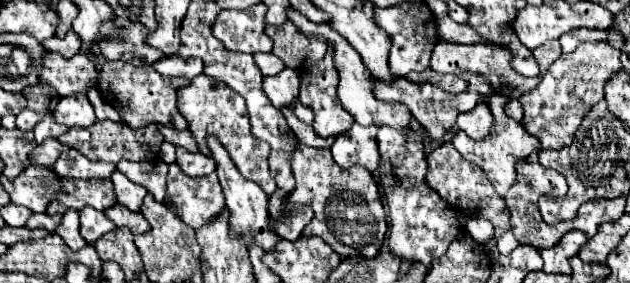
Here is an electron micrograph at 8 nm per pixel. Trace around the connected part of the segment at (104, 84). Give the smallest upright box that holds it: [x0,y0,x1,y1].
[100,61,190,129]

